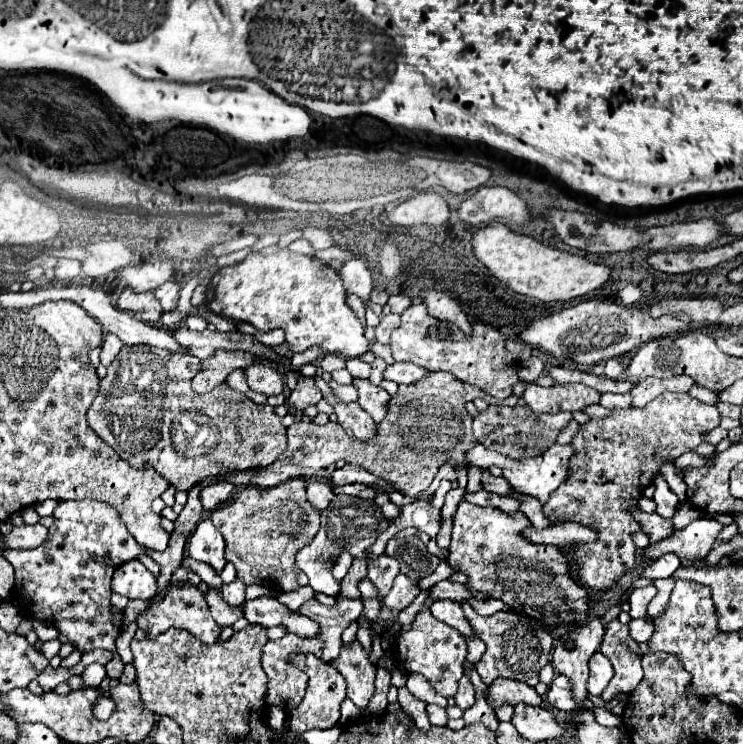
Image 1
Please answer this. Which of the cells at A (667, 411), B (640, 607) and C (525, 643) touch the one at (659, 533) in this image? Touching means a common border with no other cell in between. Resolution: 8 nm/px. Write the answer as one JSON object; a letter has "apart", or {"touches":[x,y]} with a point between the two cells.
{"A":{"touches":[633,518]},"B":"apart","C":"apart"}

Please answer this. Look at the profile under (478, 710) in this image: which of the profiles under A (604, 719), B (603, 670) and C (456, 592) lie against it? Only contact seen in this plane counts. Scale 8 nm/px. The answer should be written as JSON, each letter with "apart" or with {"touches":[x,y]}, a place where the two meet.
{"A":"apart","B":"apart","C":"apart"}

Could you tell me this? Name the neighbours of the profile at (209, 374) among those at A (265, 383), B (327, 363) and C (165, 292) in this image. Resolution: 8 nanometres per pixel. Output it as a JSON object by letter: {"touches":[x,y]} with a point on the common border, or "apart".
{"A":{"touches":[250,364]},"B":"apart","C":"apart"}

